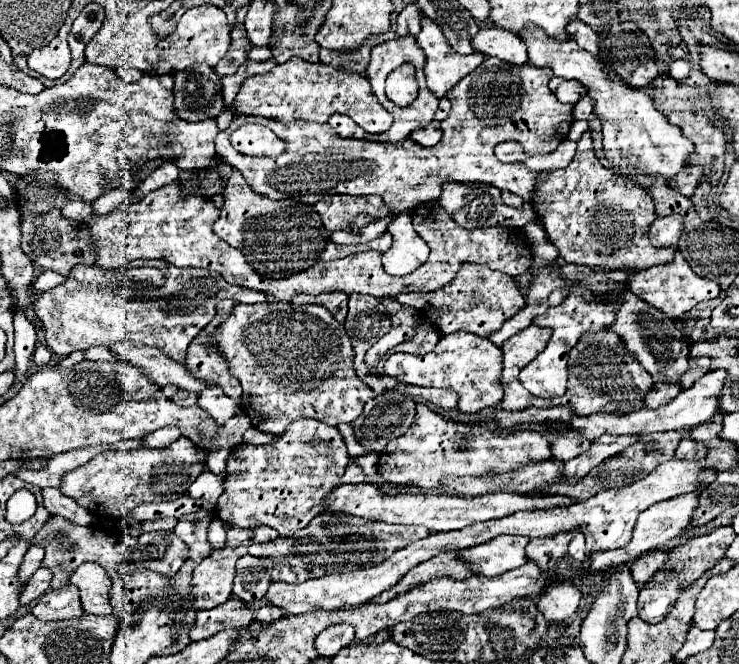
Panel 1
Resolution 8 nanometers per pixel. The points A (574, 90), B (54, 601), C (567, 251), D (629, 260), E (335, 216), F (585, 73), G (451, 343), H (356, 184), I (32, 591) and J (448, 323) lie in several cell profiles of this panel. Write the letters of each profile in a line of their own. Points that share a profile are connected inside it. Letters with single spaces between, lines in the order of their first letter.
A
B
C D
E
F
G
H
I
J

